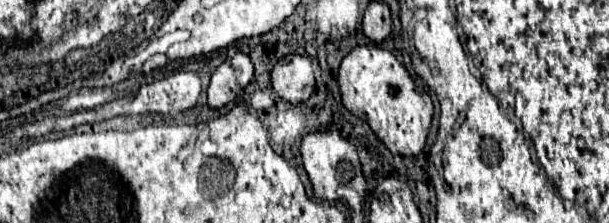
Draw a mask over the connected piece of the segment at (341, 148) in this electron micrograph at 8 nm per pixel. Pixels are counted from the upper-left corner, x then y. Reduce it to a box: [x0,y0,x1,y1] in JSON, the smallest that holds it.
[302,132,366,200]

